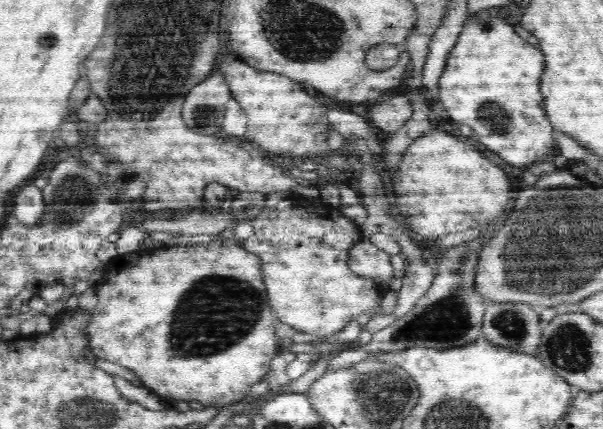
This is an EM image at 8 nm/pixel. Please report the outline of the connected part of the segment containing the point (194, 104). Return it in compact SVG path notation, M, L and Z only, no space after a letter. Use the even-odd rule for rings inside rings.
M214 69L208 80L200 82L202 86L196 86L184 100L184 110L182 116L186 120L186 124L190 128L198 128L200 126L200 116L208 114L208 108L214 110L214 124L220 126L222 124L222 114L225 112L225 106L232 98L229 92L228 81L224 80L224 75ZM200 104L206 104L206 110L198 110Z

